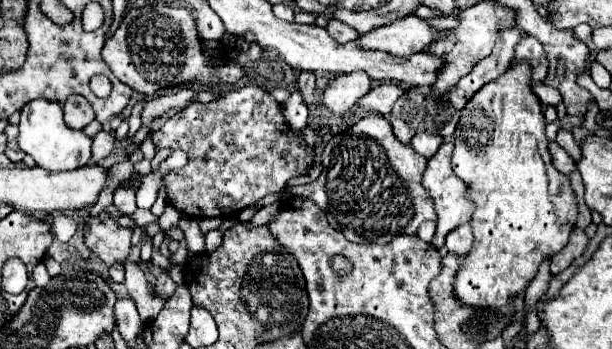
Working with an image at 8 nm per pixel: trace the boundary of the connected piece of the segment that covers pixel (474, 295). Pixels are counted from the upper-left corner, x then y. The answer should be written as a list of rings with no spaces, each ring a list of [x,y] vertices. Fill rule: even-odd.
[[[513,63],[499,79],[483,85],[469,99],[467,107],[461,111],[461,117],[459,117],[459,123],[457,123],[457,129],[455,129],[453,171],[455,171],[457,177],[461,177],[467,183],[467,187],[469,187],[469,195],[467,197],[471,201],[475,201],[475,213],[471,217],[471,227],[473,227],[475,241],[473,241],[473,247],[471,247],[469,255],[463,259],[463,263],[461,263],[459,271],[457,271],[457,277],[455,277],[455,295],[459,297],[461,303],[469,303],[469,305],[477,305],[477,307],[491,307],[491,309],[497,309],[499,313],[513,315],[513,305],[509,305],[509,297],[513,297],[519,291],[523,291],[529,285],[529,281],[535,277],[539,263],[545,257],[552,257],[555,253],[558,253],[569,241],[569,235],[571,235],[571,231],[575,227],[575,219],[577,219],[577,201],[575,201],[575,193],[573,193],[573,189],[569,185],[569,179],[565,175],[561,175],[553,167],[553,163],[551,163],[546,127],[547,121],[545,121],[545,115],[543,115],[543,105],[541,105],[539,97],[531,89],[531,67],[527,67],[527,63]]]

